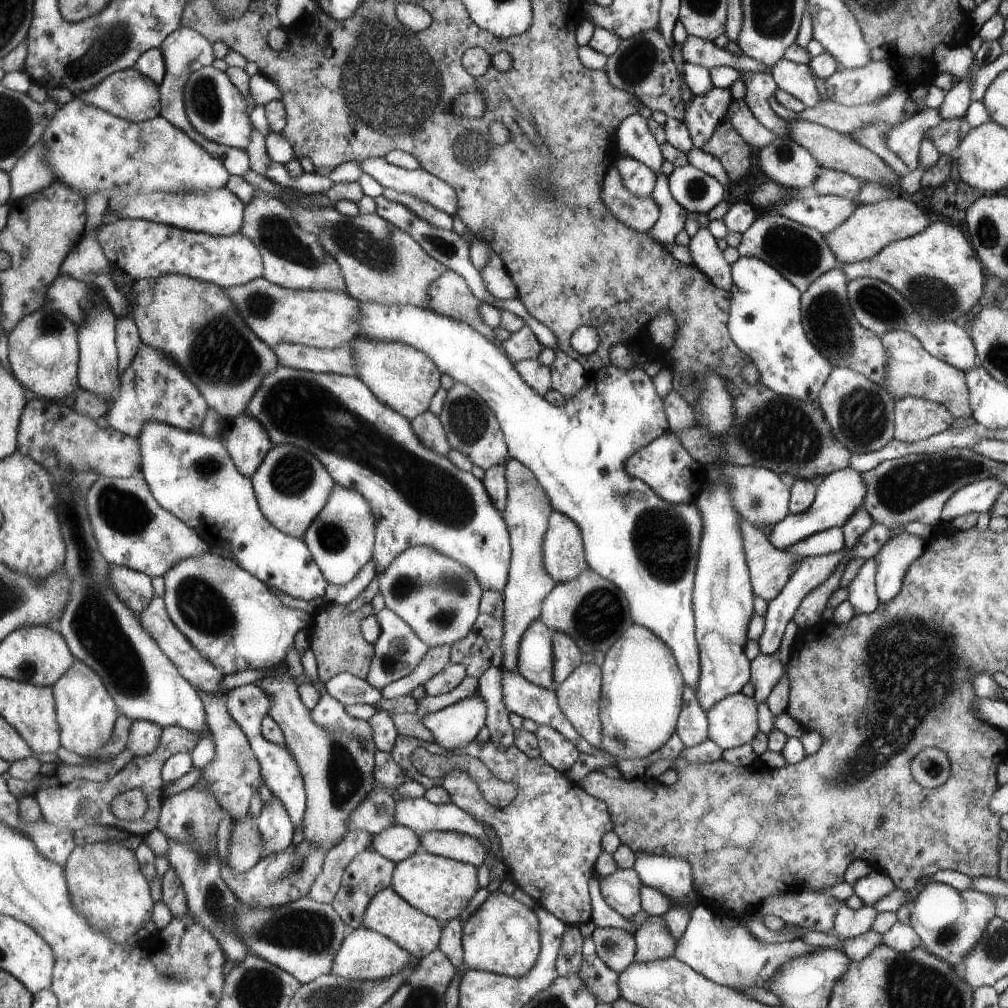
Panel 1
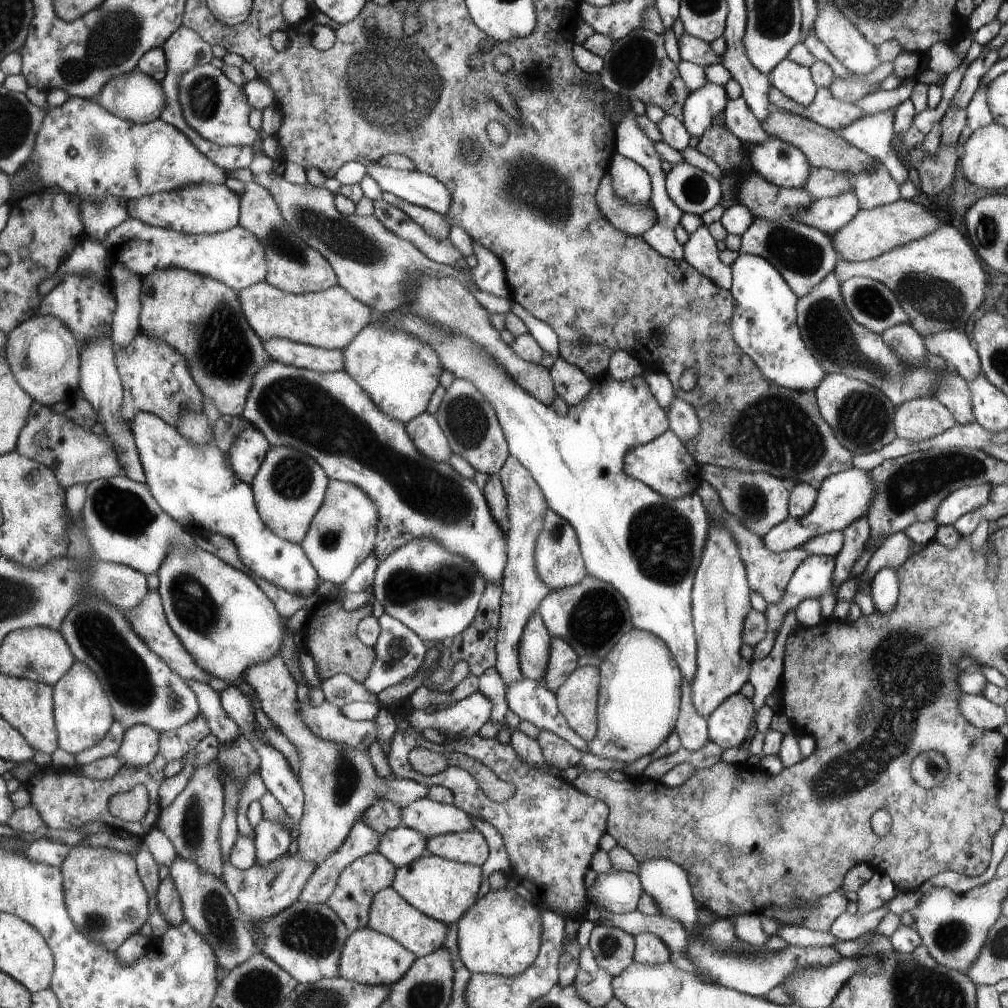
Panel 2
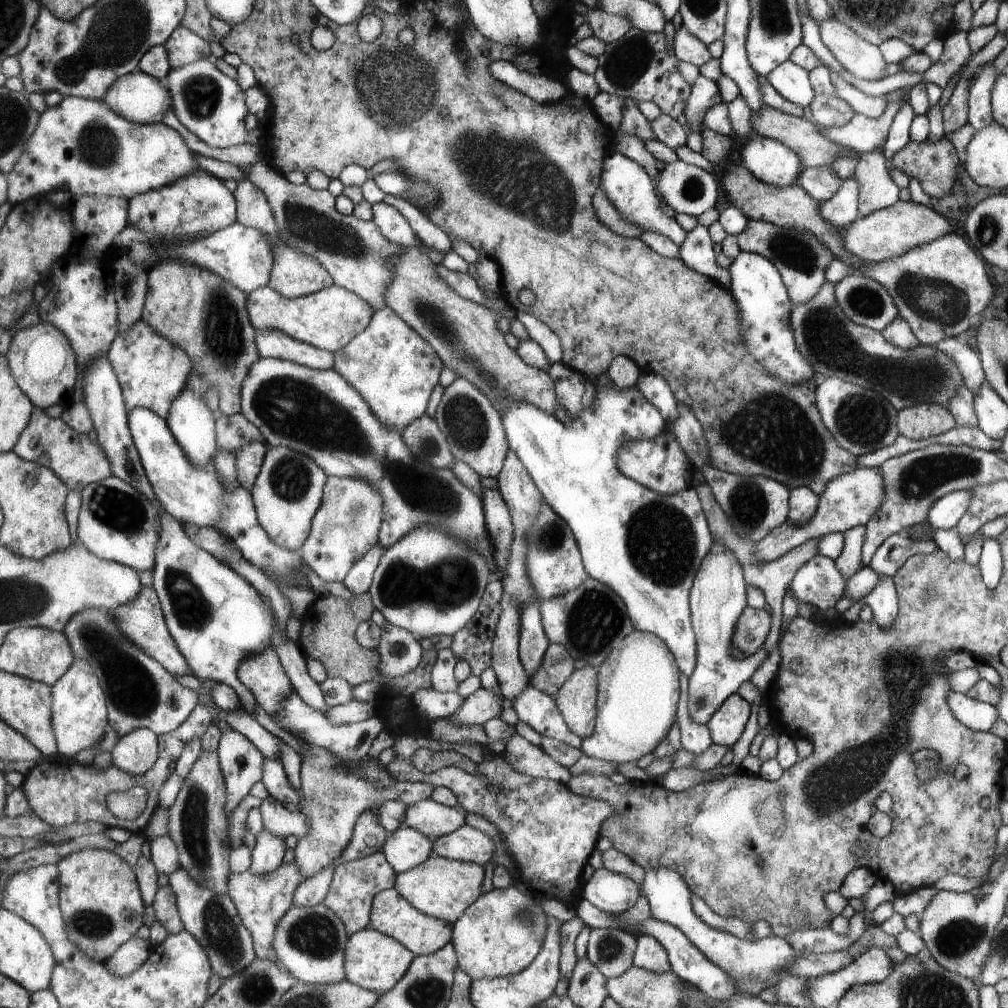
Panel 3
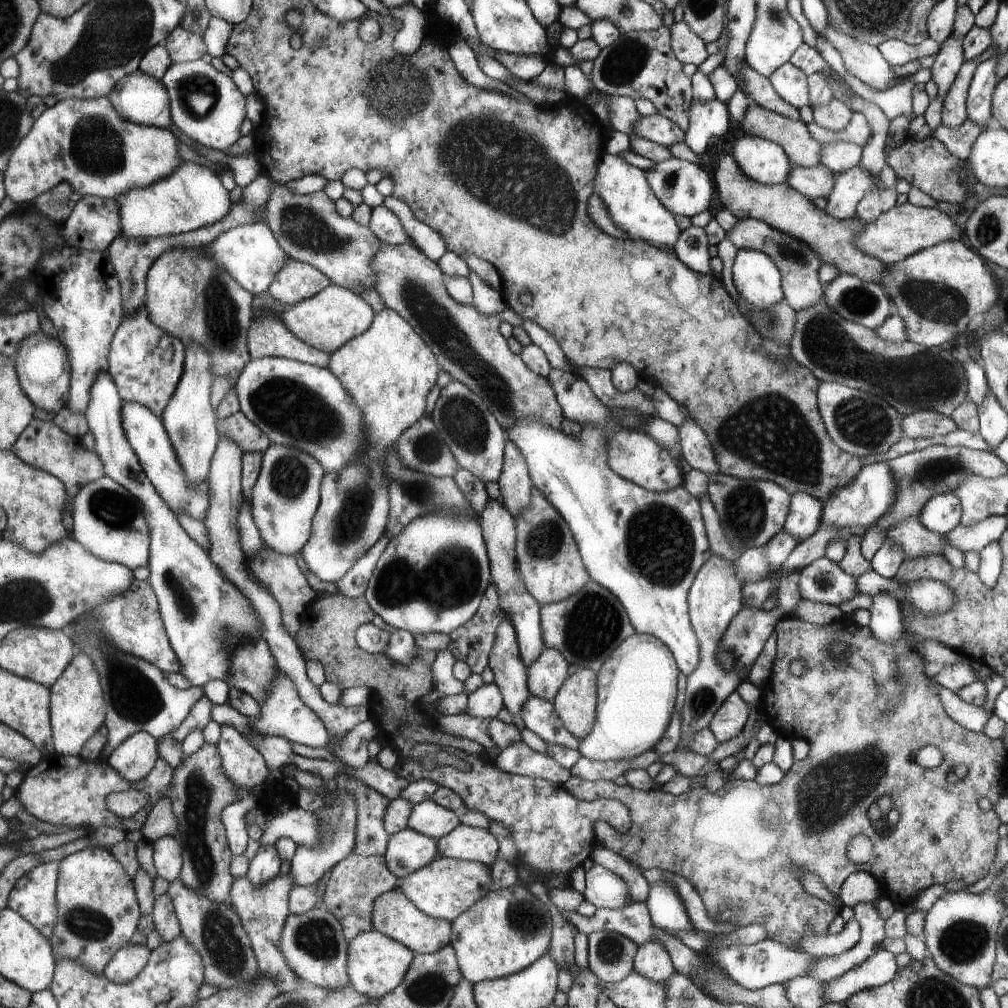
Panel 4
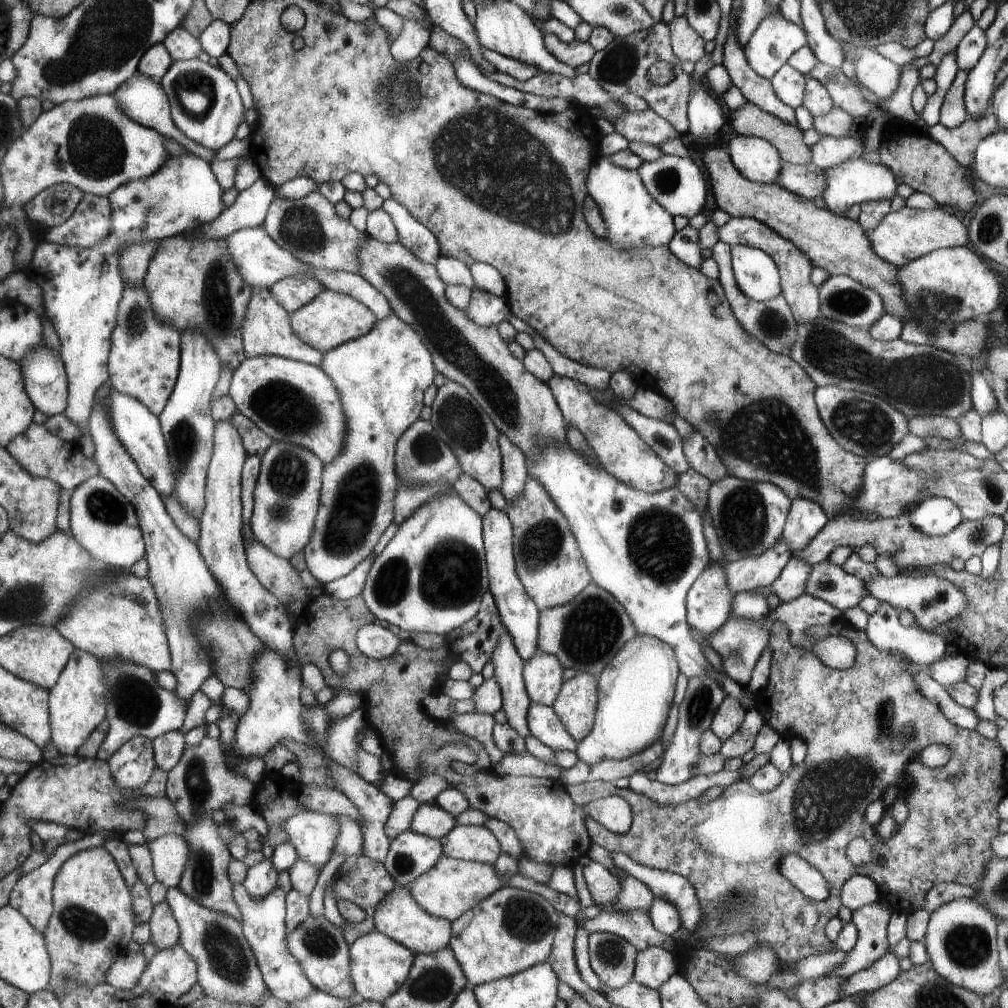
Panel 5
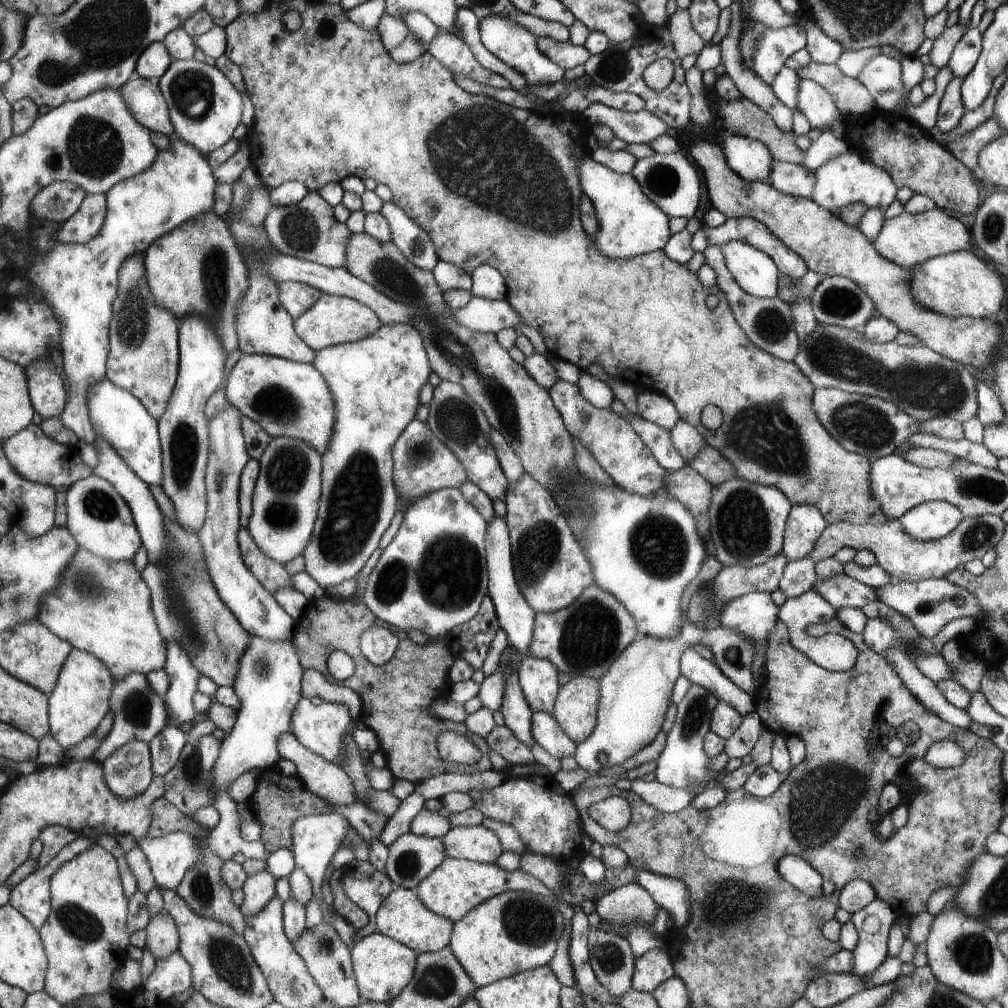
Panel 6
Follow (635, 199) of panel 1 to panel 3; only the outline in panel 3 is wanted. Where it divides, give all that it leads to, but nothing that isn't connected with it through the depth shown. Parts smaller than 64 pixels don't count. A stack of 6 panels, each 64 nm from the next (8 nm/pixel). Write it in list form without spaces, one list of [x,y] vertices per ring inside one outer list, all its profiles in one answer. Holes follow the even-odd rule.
[[[600,184],[592,194],[591,202],[597,220],[604,224],[611,232],[620,237],[639,238],[642,230],[620,217],[611,201],[606,197],[603,189],[600,188]]]

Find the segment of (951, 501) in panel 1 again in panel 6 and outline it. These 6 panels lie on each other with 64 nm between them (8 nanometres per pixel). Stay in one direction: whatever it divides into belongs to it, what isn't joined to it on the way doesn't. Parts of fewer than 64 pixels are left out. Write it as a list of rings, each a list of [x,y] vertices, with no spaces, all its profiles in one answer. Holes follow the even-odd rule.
[[[927,501],[906,510],[899,518],[902,531],[916,541],[943,539],[963,518],[960,509],[945,501]]]

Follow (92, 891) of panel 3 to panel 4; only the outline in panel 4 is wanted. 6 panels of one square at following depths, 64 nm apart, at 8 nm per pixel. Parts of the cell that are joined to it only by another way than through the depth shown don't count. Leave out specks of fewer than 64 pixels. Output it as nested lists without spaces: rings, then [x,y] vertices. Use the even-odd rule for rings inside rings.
[[[91,846],[67,855],[60,866],[58,921],[49,938],[57,959],[71,959],[96,975],[129,944],[139,918],[132,880],[107,847]]]

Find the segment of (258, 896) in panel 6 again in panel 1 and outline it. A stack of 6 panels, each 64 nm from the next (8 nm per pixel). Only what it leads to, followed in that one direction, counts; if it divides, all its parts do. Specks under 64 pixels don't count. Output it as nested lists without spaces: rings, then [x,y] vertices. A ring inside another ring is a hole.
[[[272,794],[255,819],[257,830],[262,838],[260,856],[265,858],[270,853],[281,852],[292,843],[294,828],[281,801]]]

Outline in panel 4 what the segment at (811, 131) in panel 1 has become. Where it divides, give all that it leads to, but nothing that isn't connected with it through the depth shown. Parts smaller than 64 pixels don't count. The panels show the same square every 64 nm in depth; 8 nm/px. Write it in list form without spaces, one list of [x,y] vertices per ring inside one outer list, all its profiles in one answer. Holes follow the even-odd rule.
[[[751,103],[738,122],[738,127],[745,135],[761,137],[780,145],[795,167],[820,163],[820,148],[823,144],[809,137],[807,124],[799,119],[791,120]]]

